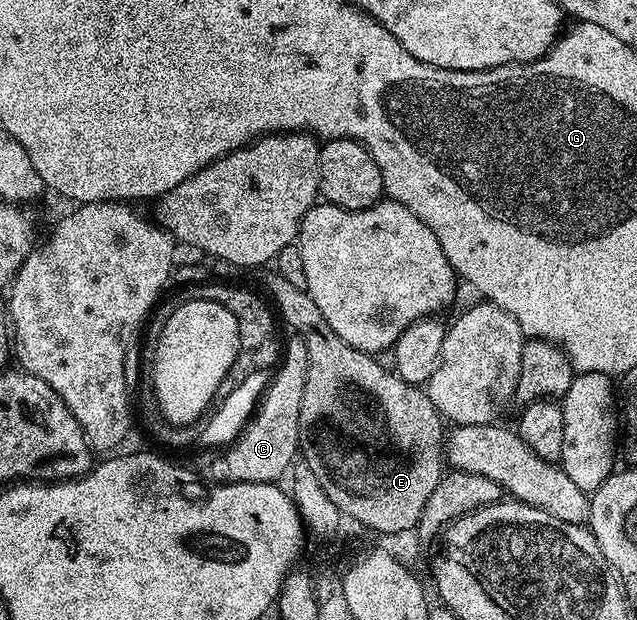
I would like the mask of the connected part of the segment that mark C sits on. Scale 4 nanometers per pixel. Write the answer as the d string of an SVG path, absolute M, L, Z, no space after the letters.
M298 337L282 347L282 358L268 380L268 387L260 396L259 403L245 424L243 431L219 453L212 453L201 465L199 474L209 484L214 483L276 483L289 474L290 468L297 462L300 449L300 414L302 413L302 389L306 389L308 380L308 358L306 357L306 341Z

